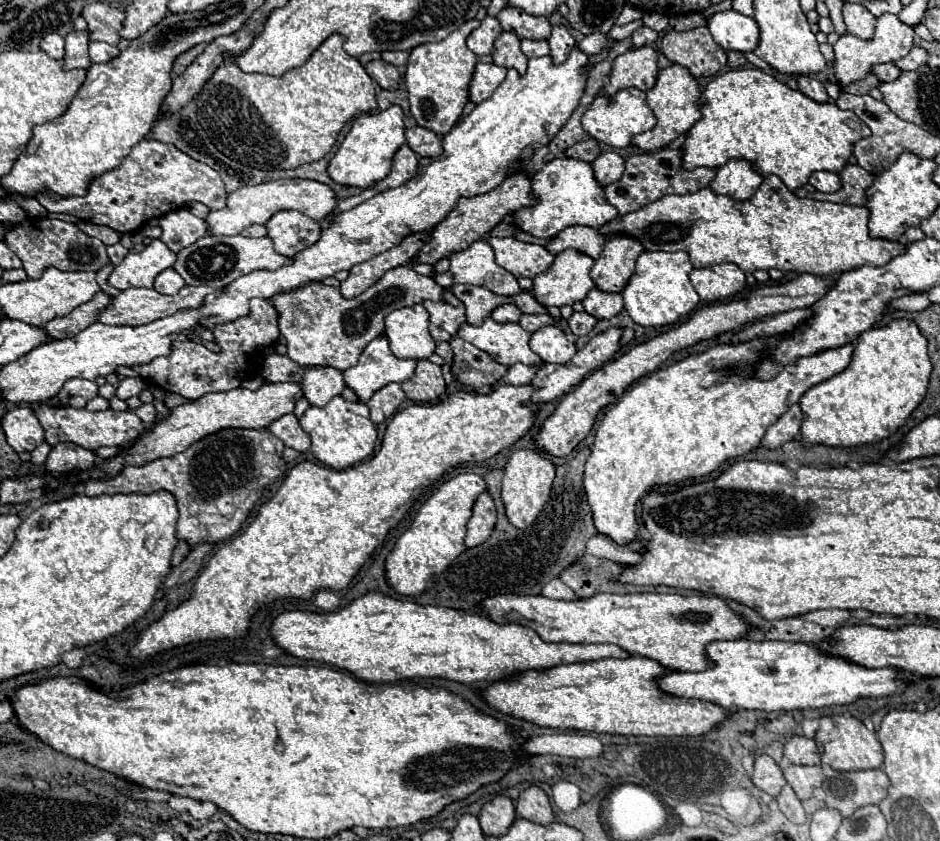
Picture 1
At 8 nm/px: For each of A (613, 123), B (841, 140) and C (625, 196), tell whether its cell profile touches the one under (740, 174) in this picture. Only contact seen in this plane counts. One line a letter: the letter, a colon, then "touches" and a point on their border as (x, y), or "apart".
A: apart
B: touches (744, 159)
C: touches (714, 177)

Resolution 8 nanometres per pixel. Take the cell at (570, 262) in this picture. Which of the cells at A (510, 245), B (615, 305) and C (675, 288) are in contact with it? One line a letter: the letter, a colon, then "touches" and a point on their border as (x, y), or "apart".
A: touches (546, 270)
B: touches (588, 292)
C: apart

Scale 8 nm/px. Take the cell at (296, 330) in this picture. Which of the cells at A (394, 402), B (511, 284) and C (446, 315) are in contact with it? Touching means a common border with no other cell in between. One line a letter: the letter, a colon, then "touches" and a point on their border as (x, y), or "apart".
A: apart
B: touches (438, 284)
C: touches (434, 300)

